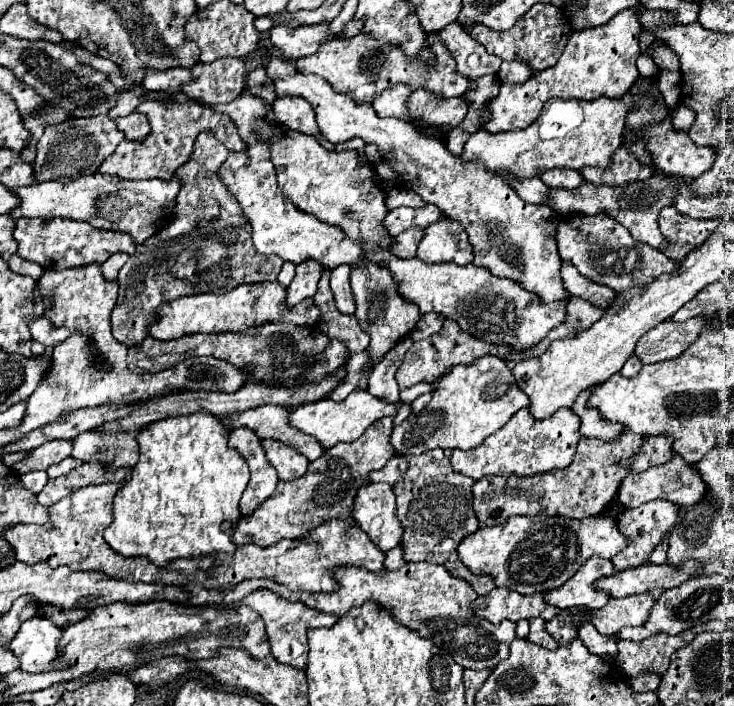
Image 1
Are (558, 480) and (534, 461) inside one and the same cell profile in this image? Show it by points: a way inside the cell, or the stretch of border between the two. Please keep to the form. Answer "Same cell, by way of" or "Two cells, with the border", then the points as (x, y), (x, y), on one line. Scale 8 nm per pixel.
Two cells, with the border (475, 480), (482, 479), (486, 475), (514, 474), (527, 477), (542, 474), (546, 471), (565, 469), (572, 463), (578, 443), (583, 436)

